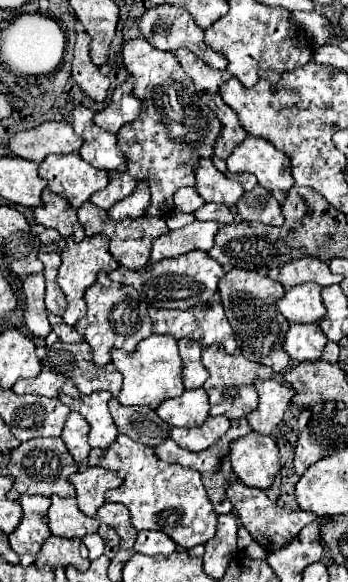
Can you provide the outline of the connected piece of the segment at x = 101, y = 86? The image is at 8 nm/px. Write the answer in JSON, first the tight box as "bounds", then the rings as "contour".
{"bounds":[71,32,109,102],"contour":[[[87,32],[77,34],[73,62],[71,62],[71,76],[87,96],[91,96],[97,102],[103,102],[107,98],[109,78],[105,74],[101,74],[101,70],[91,62],[89,42],[91,40],[89,40]]]}

